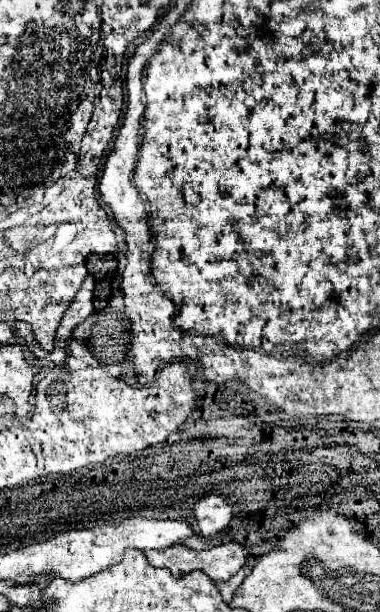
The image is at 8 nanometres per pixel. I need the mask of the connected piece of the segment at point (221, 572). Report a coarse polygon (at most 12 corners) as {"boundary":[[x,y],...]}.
{"boundary":[[233,541],[203,551],[173,545],[145,551],[177,579],[203,571],[229,581],[247,563]]}

